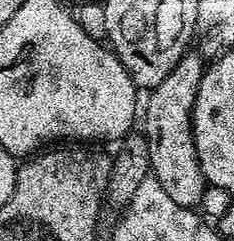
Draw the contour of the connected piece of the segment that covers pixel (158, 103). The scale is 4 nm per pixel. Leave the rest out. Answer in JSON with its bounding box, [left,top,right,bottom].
[143,49,207,208]

